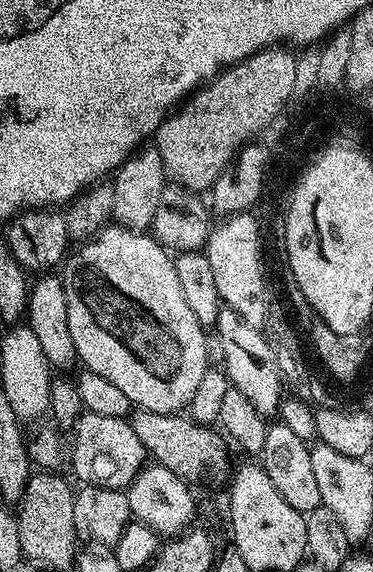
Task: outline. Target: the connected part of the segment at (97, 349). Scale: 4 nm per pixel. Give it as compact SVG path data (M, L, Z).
M108 224L94 238L68 253L61 266L61 277L69 304L69 336L73 336L76 359L125 392L132 407L162 414L177 414L190 407L194 392L209 367L206 333L185 301L177 280L175 259L163 245L150 233Z

